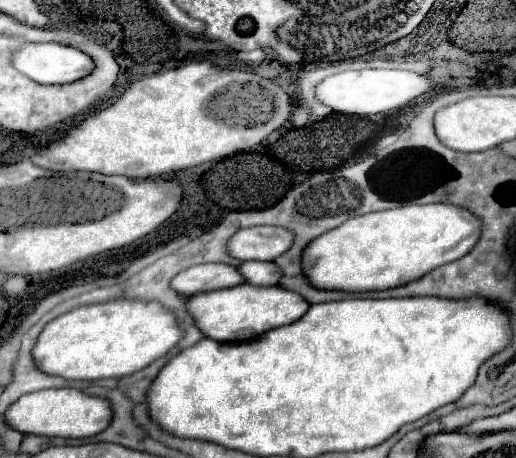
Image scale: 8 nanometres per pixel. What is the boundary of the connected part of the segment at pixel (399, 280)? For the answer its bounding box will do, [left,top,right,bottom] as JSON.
[301,204,479,292]

